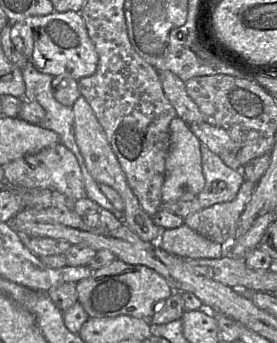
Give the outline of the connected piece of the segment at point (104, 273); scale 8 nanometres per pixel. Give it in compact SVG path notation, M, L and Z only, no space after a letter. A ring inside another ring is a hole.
M115 259L76 283L77 301L90 318L130 315L150 319L160 304L175 293L175 289L157 271L144 265L128 264Z

